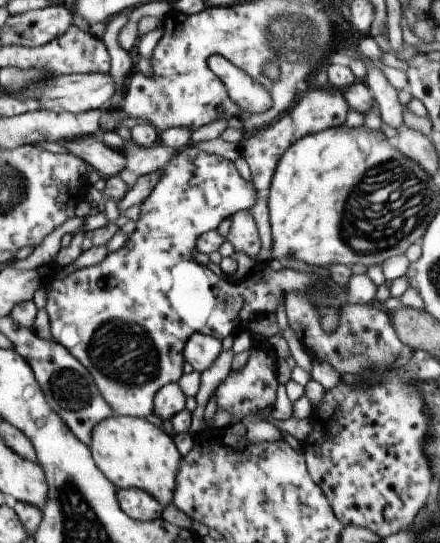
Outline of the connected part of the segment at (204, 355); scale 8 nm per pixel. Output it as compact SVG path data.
M193 333L183 348L184 361L188 361L195 371L203 373L217 361L223 351L221 340L202 333Z

